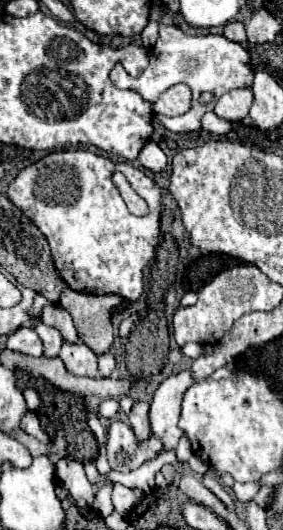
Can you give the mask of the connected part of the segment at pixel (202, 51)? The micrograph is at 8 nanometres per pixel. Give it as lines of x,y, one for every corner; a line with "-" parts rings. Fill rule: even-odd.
160,23
160,37
156,45
150,51
150,65
144,69
140,77
130,77
122,65
116,65
110,71
110,79
118,89
134,89
144,97
144,91
166,91
168,87
176,83
186,83
192,91
192,107
178,117
164,117
158,115
158,121
174,133
188,133
188,131
200,131
202,129
202,115
210,109
214,109
216,101
226,93
236,87
250,87
254,79
254,69
250,65
250,55
248,51
236,43
226,39
220,33
206,33
206,35
186,35
182,33
180,27
176,25
162,25
-
200,91
212,91
214,93
214,103
200,105
198,97

